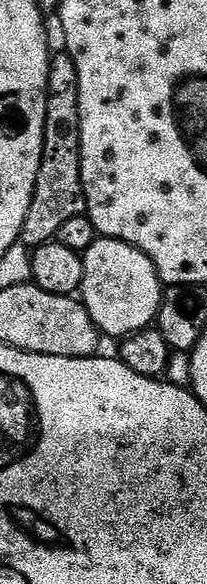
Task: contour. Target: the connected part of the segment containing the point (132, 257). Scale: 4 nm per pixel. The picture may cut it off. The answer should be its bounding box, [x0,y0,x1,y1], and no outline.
[81,237,165,340]

